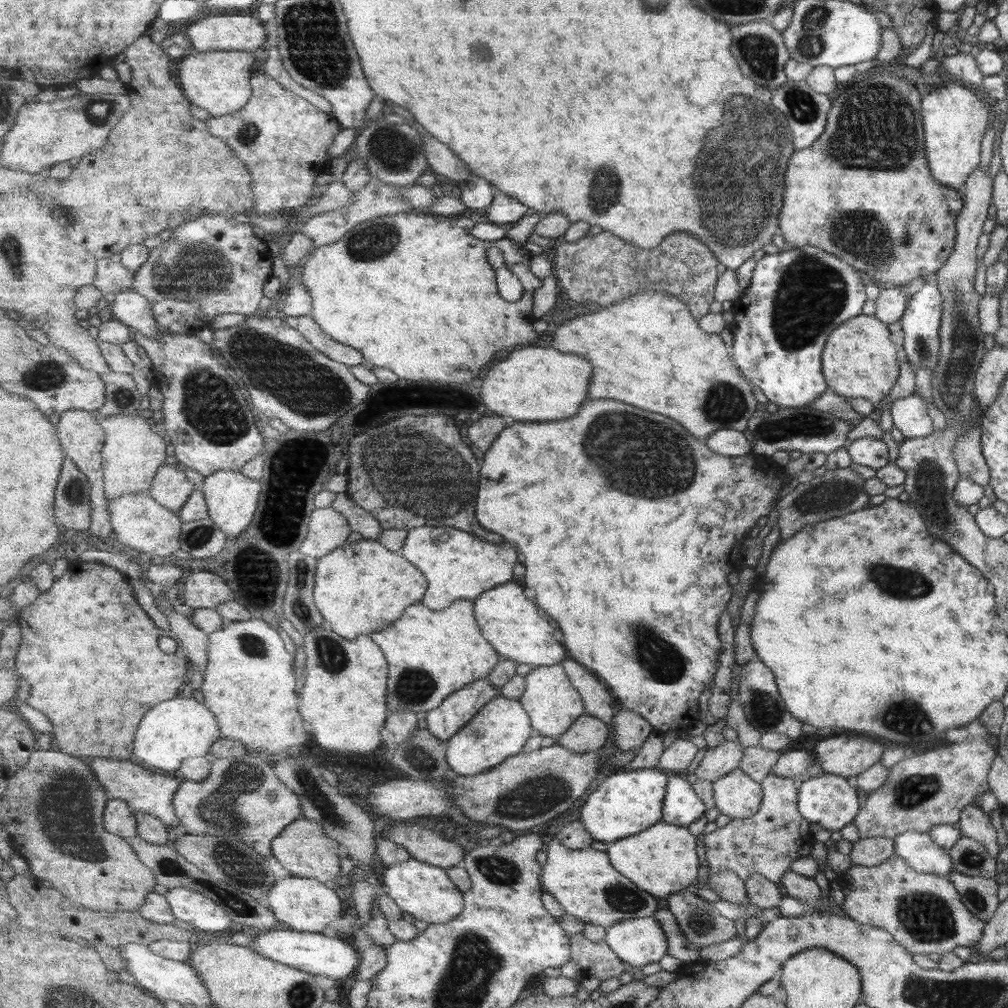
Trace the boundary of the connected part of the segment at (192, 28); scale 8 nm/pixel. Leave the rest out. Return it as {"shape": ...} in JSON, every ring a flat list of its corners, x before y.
{"shape":[[237,12,211,14,189,23,185,36,195,51,247,51,254,53,267,40,261,20]]}

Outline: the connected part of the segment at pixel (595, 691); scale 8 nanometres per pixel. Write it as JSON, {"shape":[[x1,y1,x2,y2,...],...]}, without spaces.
{"shape":[[568,659,561,665,570,675,575,689,583,696,586,713,607,722,608,726,612,726,613,716,615,716,615,698,613,698,609,686,594,671,585,668,583,664,579,664,575,660]]}

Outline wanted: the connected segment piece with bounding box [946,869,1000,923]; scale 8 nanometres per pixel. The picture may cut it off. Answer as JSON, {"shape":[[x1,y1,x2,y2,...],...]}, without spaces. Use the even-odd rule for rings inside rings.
{"shape":[[951,869,946,879,954,886,960,902,979,920,987,922,997,909,997,883,991,878,967,876]]}

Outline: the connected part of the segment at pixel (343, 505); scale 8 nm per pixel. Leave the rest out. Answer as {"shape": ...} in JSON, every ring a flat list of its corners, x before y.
{"shape":[[347,492,336,493,331,507,335,507,346,516,352,532,359,532,365,539,379,540,384,528,368,510,359,506]]}

